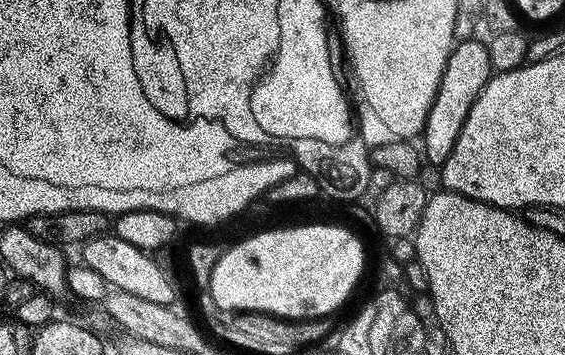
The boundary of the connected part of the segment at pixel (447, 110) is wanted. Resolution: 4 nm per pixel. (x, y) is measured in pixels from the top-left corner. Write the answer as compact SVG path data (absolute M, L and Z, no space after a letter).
M479 39L460 41L452 48L451 57L442 68L441 83L435 101L429 107L429 115L423 124L421 134L421 153L429 166L442 167L445 159L453 151L457 143L457 135L461 135L461 127L465 127L465 119L473 107L473 103L481 95L481 91L493 76L487 45Z

